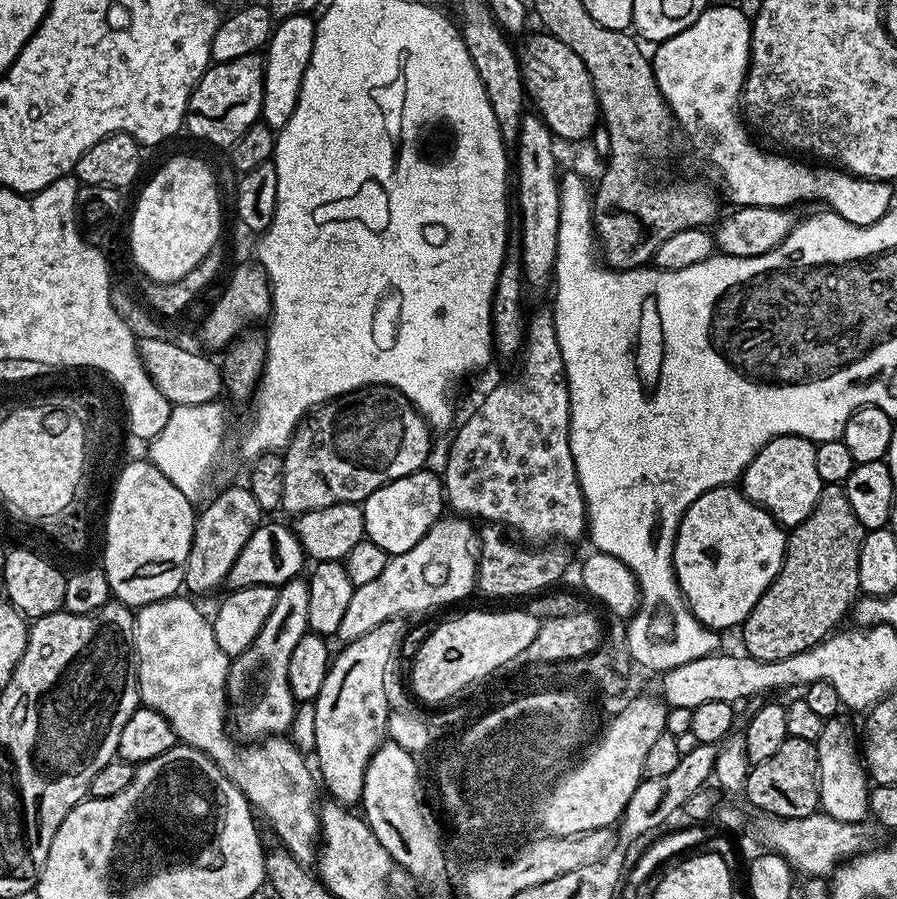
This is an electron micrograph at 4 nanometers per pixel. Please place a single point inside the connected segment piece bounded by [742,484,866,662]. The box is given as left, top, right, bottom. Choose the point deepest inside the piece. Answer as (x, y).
(817, 584)

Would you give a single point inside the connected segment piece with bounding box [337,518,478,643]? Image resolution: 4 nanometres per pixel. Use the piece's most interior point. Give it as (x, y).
(441, 570)

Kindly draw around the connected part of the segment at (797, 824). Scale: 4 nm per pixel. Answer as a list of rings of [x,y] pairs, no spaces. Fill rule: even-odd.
[[[820,810],[806,818],[768,818],[765,821],[760,828],[760,836],[765,844],[763,847],[783,856],[797,871],[804,871],[802,873],[805,877],[831,877],[845,860],[851,860],[878,844],[877,829],[871,823],[838,822],[832,816],[825,816]]]

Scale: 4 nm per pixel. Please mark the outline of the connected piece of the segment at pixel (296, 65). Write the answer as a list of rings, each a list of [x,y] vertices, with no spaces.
[[[311,15],[307,16],[295,16],[294,18],[286,18],[285,20],[279,21],[272,29],[272,36],[268,39],[268,47],[263,53],[264,58],[264,93],[262,94],[262,110],[260,115],[263,123],[267,124],[269,128],[273,130],[279,130],[286,126],[286,122],[290,122],[290,114],[294,114],[294,106],[298,106],[298,94],[302,90],[302,78],[306,74],[306,66],[310,62],[310,54],[314,50],[314,38],[316,37],[316,25],[317,21],[313,19]]]

